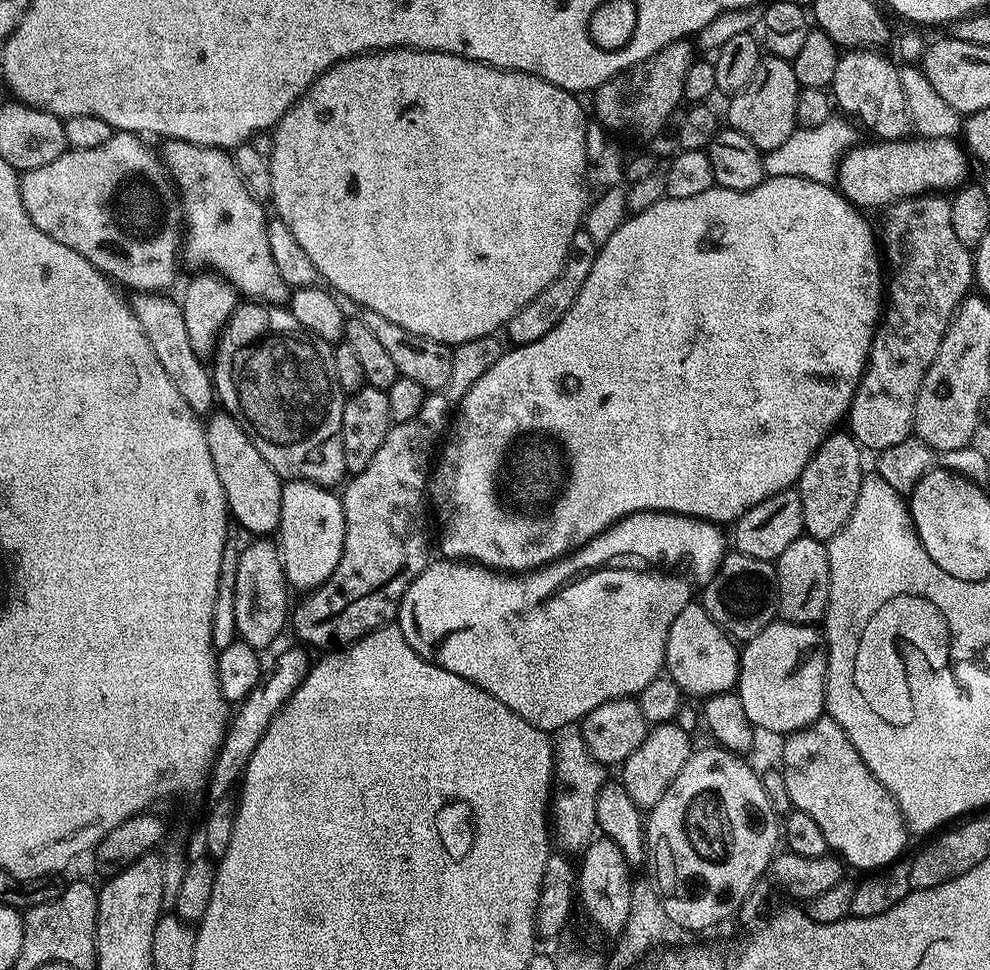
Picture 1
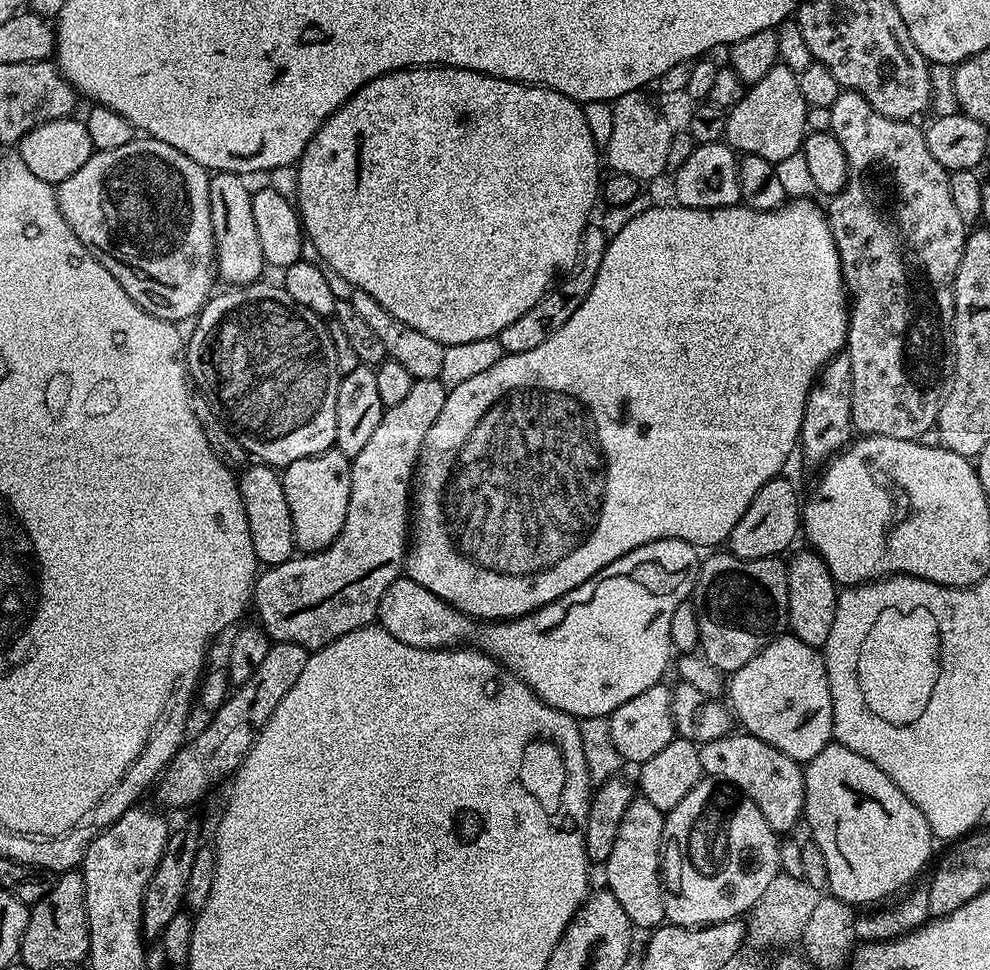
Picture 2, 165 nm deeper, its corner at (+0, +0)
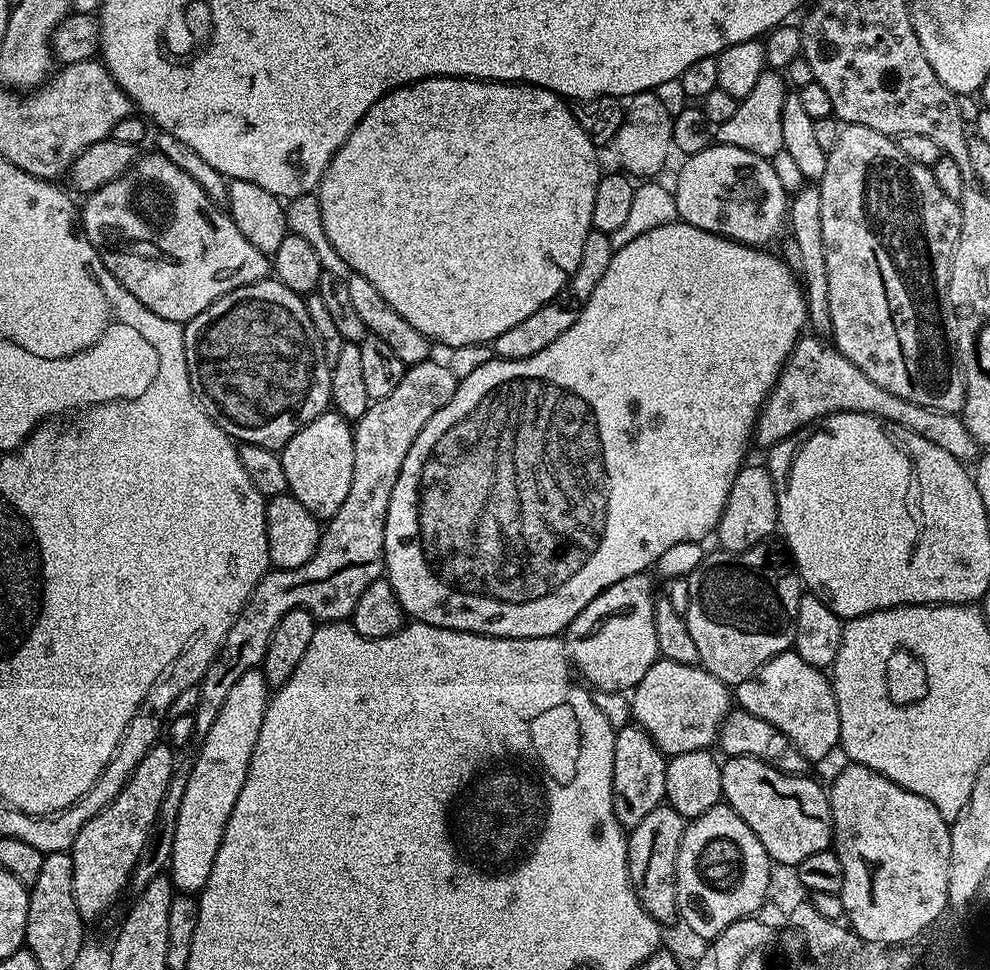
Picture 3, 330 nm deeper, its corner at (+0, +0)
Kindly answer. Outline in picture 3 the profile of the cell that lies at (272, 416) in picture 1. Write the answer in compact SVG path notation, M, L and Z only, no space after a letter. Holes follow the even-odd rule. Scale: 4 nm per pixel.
M265 278L218 298L210 306L206 306L206 310L202 310L202 314L198 314L193 320L189 320L187 324L183 325L183 330L186 370L197 402L204 407L206 414L210 414L213 422L222 426L224 433L240 444L253 444L265 450L279 450L286 446L286 442L290 442L290 438L294 438L294 434L298 434L298 430L302 430L302 426L314 422L314 418L329 411L332 403L332 391L330 390L332 369L330 361L324 353L324 343L322 338L318 338L318 330L314 330L314 322L310 322L305 297L301 293L290 290L279 280Z

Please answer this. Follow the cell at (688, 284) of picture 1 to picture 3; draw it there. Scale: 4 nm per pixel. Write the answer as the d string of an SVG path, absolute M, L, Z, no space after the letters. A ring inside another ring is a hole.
M683 222L658 226L658 230L650 230L647 234L642 234L639 238L634 238L634 242L626 242L626 246L615 249L610 258L610 267L606 274L602 274L602 279L598 281L598 286L594 286L594 294L582 306L574 326L570 330L564 331L555 342L550 342L546 350L538 350L525 360L502 360L493 358L473 372L458 381L454 390L454 398L422 426L422 434L414 438L414 446L410 446L410 454L406 454L406 462L402 462L402 470L398 474L398 482L394 482L394 494L390 494L390 510L386 514L386 542L384 543L384 570L398 602L404 608L405 617L421 624L438 626L439 628L453 628L459 632L473 632L479 636L497 636L498 638L546 638L547 636L560 636L568 631L570 622L602 594L614 582L622 582L622 578L638 576L649 571L648 567L659 565L662 554L670 550L670 546L678 546L678 542L690 542L691 540L700 542L705 538L711 537L716 531L716 524L722 518L722 510L726 506L726 498L734 486L734 478L738 470L743 468L746 463L744 455L748 452L748 444L753 443L756 430L756 419L760 417L760 412L764 409L766 398L770 390L776 385L776 380L780 377L780 371L784 369L784 363L788 360L789 354L794 350L796 341L800 339L808 323L808 301L804 298L804 289L797 273L781 259L775 251L765 250L760 246L751 244L739 244L736 240L731 240L718 234L710 234L706 230L698 230L698 226L690 226Z

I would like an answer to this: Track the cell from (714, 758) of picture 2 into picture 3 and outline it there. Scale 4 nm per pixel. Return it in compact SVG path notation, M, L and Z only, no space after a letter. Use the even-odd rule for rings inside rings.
M749 756L727 757L721 763L720 773L724 791L723 799L728 807L738 813L742 822L746 822L746 826L750 826L750 830L754 830L758 842L762 842L762 846L766 850L769 861L798 865L806 858L810 858L810 854L829 851L830 845L833 843L832 811L828 805L828 793L825 785L822 786L818 781L811 780L811 775L791 776L776 768L771 768L758 758Z

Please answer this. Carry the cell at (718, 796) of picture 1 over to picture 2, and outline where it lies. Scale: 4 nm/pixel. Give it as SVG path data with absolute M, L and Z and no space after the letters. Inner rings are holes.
M700 779L694 786L694 790L690 790L690 794L686 794L686 798L682 798L682 802L678 802L678 806L671 808L664 818L662 883L664 885L664 915L667 923L681 924L683 928L702 928L706 924L717 924L723 920L735 920L748 914L762 894L765 893L766 886L773 881L776 873L781 871L779 846L778 833L772 829L770 822L766 822L766 818L762 818L762 810L758 810L758 806L754 806L754 802L750 797L741 794L733 784L728 784L724 780Z

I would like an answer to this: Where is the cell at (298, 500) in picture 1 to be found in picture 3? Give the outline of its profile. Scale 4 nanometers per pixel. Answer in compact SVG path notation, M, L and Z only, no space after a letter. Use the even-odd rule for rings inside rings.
M329 410L314 418L314 422L302 426L302 430L298 430L298 434L294 434L294 438L290 438L290 442L279 449L282 470L286 470L288 492L298 498L298 502L302 502L302 506L306 506L306 510L310 510L310 514L314 514L321 522L327 522L334 514L338 514L338 506L342 506L342 502L346 502L346 494L350 494L350 478L354 478L353 431L353 425L342 413Z

